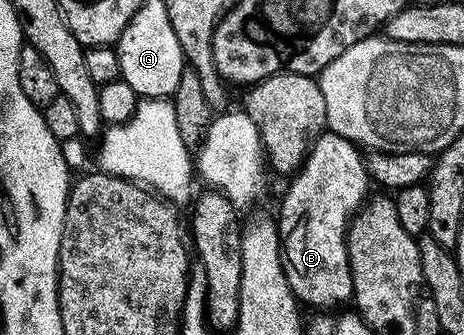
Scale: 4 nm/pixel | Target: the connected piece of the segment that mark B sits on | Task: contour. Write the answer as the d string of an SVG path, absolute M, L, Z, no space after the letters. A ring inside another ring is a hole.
M324 130L313 142L305 162L288 180L285 200L281 203L279 230L281 233L281 258L285 260L287 281L293 290L293 296L302 304L317 309L337 309L340 303L348 304L353 298L351 265L345 244L345 234L354 215L361 210L370 194L371 180L367 159L356 143L339 137L331 130Z

